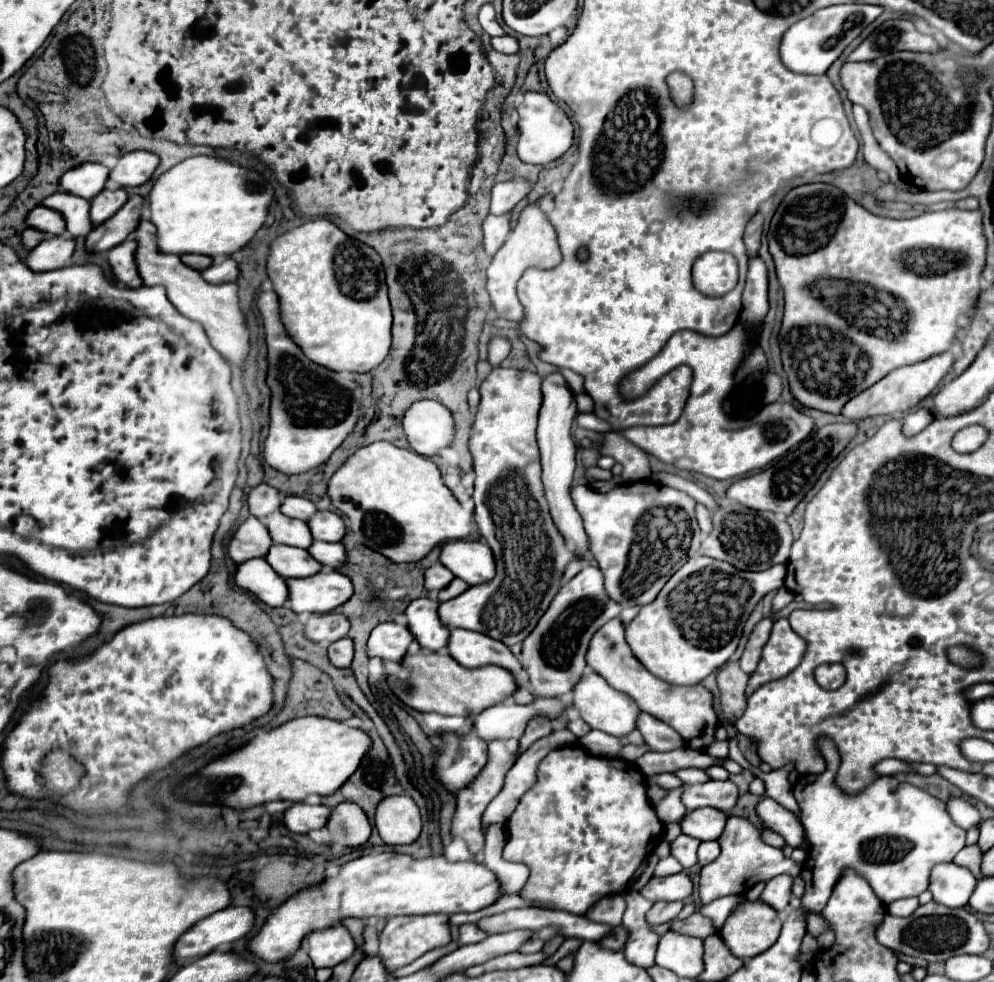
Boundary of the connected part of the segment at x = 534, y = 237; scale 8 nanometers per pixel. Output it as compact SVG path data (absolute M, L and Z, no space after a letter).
M537 204L527 206L521 212L519 222L511 230L507 242L499 248L499 252L493 256L493 262L487 268L487 292L491 296L491 304L497 312L497 316L499 318L521 318L523 310L517 300L517 282L523 276L523 272L529 268L549 270L549 268L555 268L561 260L563 260L563 256L559 252L553 226L543 216L543 212L537 208Z

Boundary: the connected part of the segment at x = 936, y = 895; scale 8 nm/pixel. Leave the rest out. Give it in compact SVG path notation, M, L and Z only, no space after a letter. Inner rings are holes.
M941 862L931 868L929 892L933 894L933 900L943 906L967 906L975 884L977 878L971 874L971 870L955 862Z

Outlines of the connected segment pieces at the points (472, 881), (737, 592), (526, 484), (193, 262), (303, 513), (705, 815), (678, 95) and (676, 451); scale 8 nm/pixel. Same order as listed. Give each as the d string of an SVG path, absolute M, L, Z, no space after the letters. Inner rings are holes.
M397 852L367 854L343 864L337 874L323 878L319 884L301 888L289 900L273 908L259 932L249 940L247 950L269 964L275 964L295 956L305 936L333 928L345 918L451 916L457 912L475 912L493 904L499 892L495 874L473 860L451 862L445 856L427 856L419 860Z
M707 556L693 558L681 566L661 594L631 620L625 632L627 642L637 660L657 678L669 684L699 684L733 656L749 618L745 616L749 604L753 602L755 606L767 592L779 590L785 582L785 572L785 566L745 572ZM683 634L713 634L713 640L689 640L689 644Z
M495 366L491 374L485 378L485 382L479 388L481 402L477 406L475 414L475 432L471 436L469 448L473 454L473 466L475 466L475 522L479 526L481 536L487 540L495 554L497 564L497 576L493 582L471 586L465 594L441 602L439 604L439 618L447 628L465 628L465 630L477 630L481 634L489 634L491 638L497 638L505 642L507 646L523 642L535 624L539 622L541 614L545 614L549 602L561 588L561 576L573 554L565 546L565 540L561 538L559 530L555 528L549 506L543 496L543 484L541 484L541 462L539 462L539 446L535 440L537 430L537 416L541 406L541 378L539 374L517 370L517 368L501 368Z
M185 254L185 256L181 256L181 262L185 262L189 268L193 268L193 270L205 270L207 266L211 266L211 258L209 256L199 256L199 254Z
M285 496L283 504L281 504L281 512L289 518L309 522L309 518L313 518L317 514L317 506L303 496Z
M701 808L687 812L681 820L683 834L697 838L697 840L717 840L721 836L721 830L725 828L725 814L721 810L713 808Z
M673 72L669 78L669 88L671 88L671 94L673 94L673 100L677 104L685 104L685 102L691 102L691 96L693 96L693 84L691 80L681 74L681 72Z
M736 324L727 336L705 336L693 330L675 332L663 350L649 360L645 366L629 372L619 390L625 400L633 400L643 396L657 380L679 364L687 364L693 368L693 384L691 396L681 418L667 426L633 426L621 430L629 442L645 450L647 454L657 456L661 462L673 464L681 470L699 472L717 480L727 480L735 476L743 476L745 472L759 470L769 462L781 458L787 450L803 442L813 430L815 422L811 416L799 412L793 404L773 402L764 405L753 417L727 416L721 408L721 402L731 394L734 388L734 377L737 366L741 364L745 352L749 348L749 338L745 328Z

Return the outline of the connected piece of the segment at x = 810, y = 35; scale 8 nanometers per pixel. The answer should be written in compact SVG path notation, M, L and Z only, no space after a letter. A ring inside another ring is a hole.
M839 4L821 8L809 18L795 22L783 34L783 64L791 72L799 74L825 74L829 66L841 56L841 52L863 32L867 24L871 24L883 12L881 6L869 4Z

